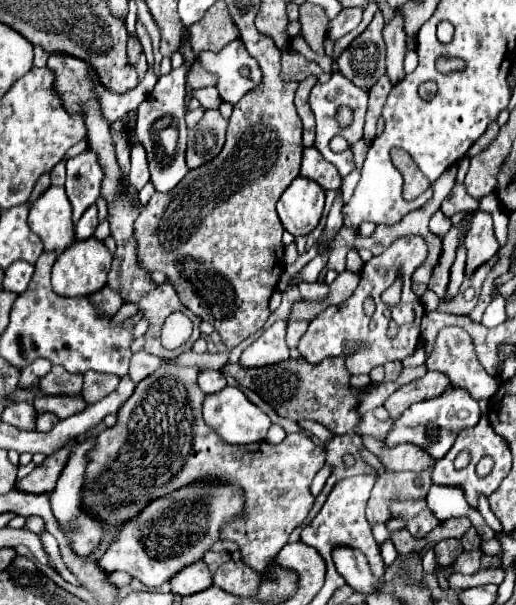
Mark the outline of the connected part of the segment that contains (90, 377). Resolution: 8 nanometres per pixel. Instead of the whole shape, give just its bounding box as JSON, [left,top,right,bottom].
[83,372,119,404]

